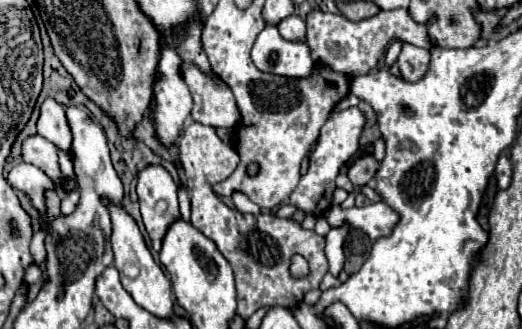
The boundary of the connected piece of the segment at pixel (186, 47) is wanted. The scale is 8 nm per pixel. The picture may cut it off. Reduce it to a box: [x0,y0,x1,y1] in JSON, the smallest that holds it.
[176,25,216,77]

